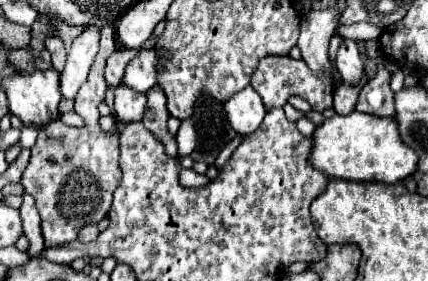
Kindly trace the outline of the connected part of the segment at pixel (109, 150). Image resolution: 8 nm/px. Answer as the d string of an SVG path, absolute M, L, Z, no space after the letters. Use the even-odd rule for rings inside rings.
M105 25L101 29L101 49L95 57L89 79L75 97L75 111L87 121L87 127L77 129L63 123L53 123L39 133L35 147L31 149L31 161L23 173L21 183L25 191L35 197L41 215L45 247L57 247L75 241L81 227L89 223L99 223L109 213L113 189L117 189L121 179L117 149L119 133L107 135L99 127L97 105L105 99L107 89L107 83L103 79L105 61L117 49L119 45L115 41L115 29L111 25Z

